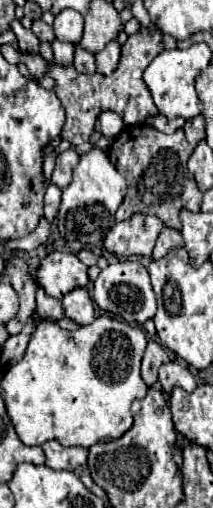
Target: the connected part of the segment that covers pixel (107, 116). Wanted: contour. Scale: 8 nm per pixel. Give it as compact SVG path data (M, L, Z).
M104 110L98 120L100 120L100 132L102 132L102 136L106 136L110 142L112 142L112 140L122 132L122 128L124 128L122 118L120 118L116 112L112 112L112 110Z

